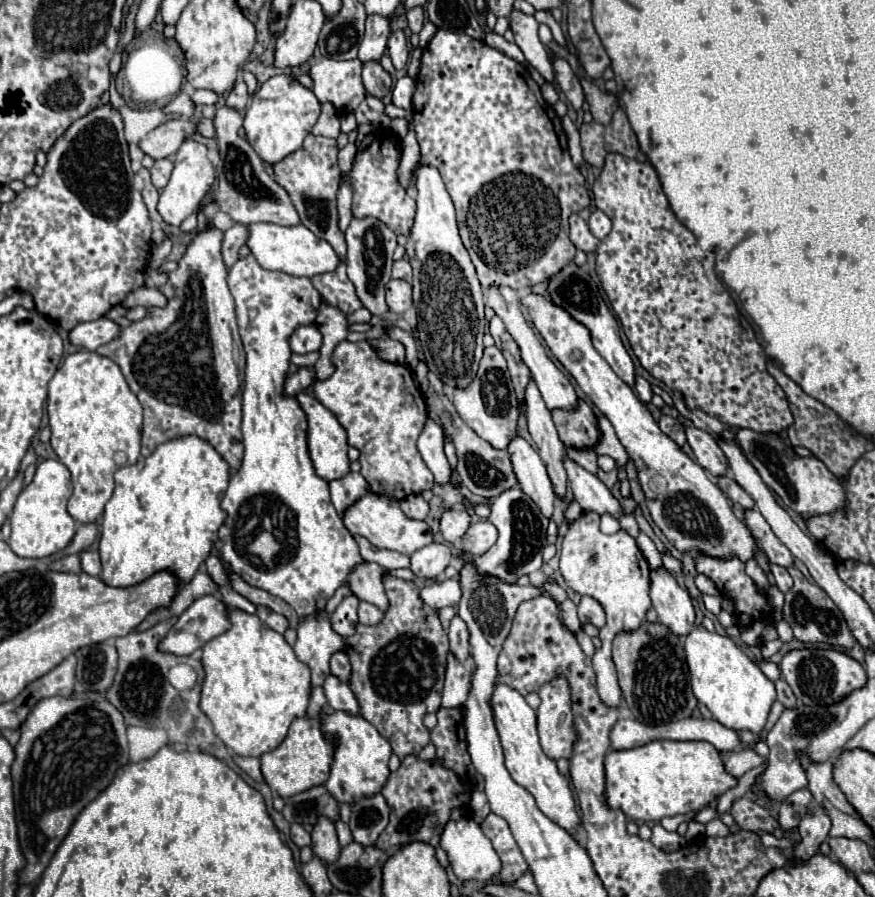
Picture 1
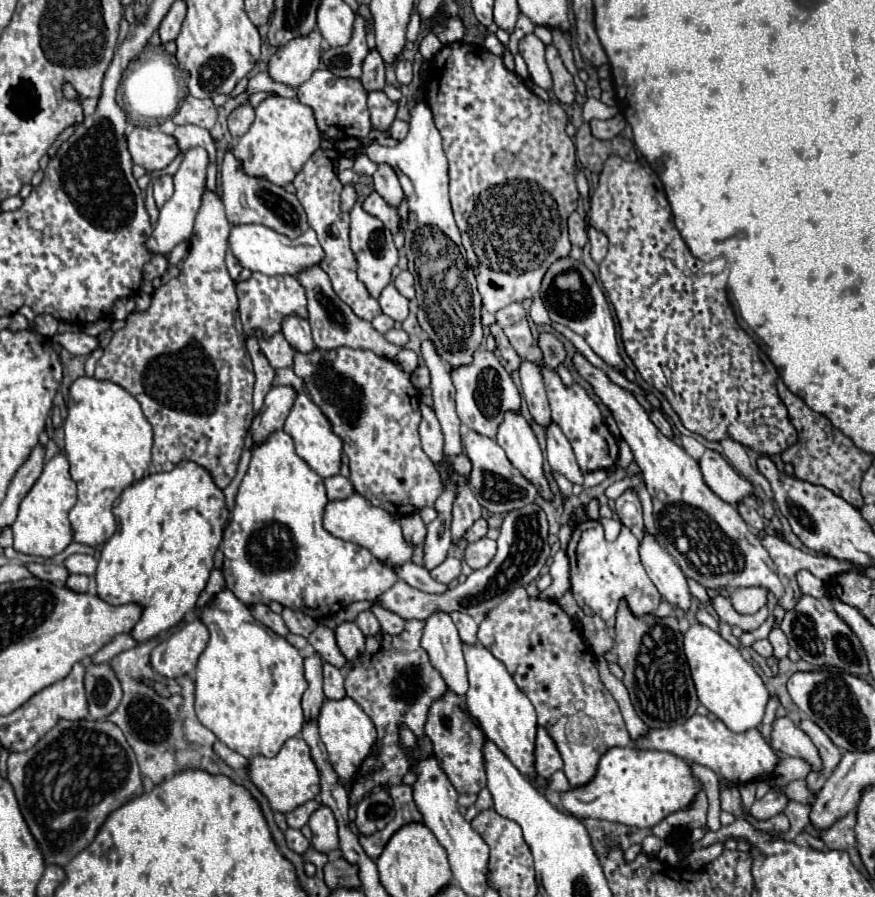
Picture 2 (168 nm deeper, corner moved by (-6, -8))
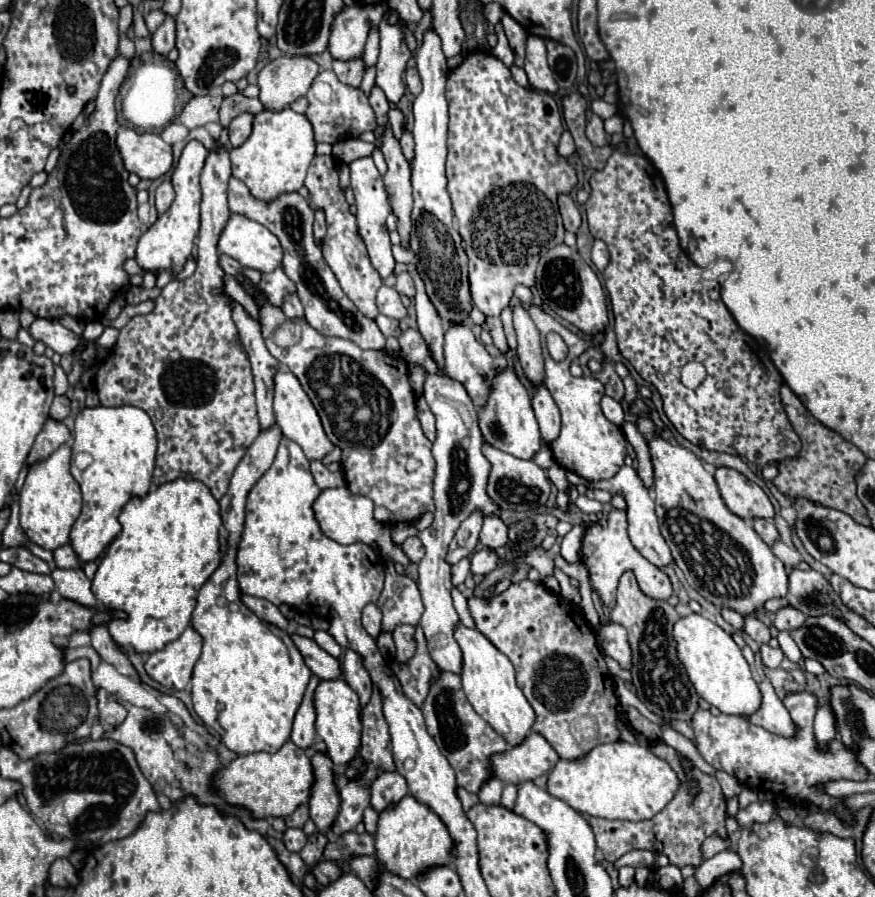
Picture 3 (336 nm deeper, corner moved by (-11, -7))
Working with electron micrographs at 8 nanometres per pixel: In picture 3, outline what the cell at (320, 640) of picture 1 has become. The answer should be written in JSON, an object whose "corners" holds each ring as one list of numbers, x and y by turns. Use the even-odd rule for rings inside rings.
{"corners":[[312,676,310,678,310,684,306,688,306,694,304,694,304,700,296,712,296,718,294,718,294,728,292,728,292,742,306,750,310,754,310,746,316,738,316,708,314,708,314,692,320,684,320,678,318,676]]}

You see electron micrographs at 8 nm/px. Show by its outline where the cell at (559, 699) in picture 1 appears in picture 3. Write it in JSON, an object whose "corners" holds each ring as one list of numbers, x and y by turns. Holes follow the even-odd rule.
{"corners":[[530,732,520,746,492,756,494,778,512,784,536,780,538,776,552,772,556,760,560,760,560,756,548,744,548,740,544,740,544,736,540,736,538,732]]}

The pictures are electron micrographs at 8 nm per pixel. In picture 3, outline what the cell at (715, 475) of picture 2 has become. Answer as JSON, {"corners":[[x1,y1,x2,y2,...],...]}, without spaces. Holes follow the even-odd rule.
{"corners":[[718,466,714,478,722,494,722,500,736,516,744,520,774,516,774,506,770,498,756,482,748,480,744,474,726,466]]}

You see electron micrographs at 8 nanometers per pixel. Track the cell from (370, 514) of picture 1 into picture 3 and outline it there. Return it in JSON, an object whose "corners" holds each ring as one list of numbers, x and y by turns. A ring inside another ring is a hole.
{"corners":[[328,488,322,490,322,494,318,496,318,500,314,502,314,514,316,520,320,522,322,532,340,542,340,544,354,544,354,542,362,542,368,544,370,548,374,548,384,560,392,560,392,562,400,562,404,566,408,566,408,556,404,556,402,546,394,544,390,538,390,526,388,524,380,524,378,520,374,520,374,504,372,500,368,500,366,496,360,494,352,494,348,488]]}

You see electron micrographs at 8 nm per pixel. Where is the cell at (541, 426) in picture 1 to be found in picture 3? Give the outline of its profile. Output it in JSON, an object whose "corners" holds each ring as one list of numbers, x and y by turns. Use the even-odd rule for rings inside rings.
{"corners":[[516,306,514,308,514,328,518,334,518,358,524,370,524,376,536,388,536,384,544,384,544,358,540,348,540,334,534,326,530,314]]}

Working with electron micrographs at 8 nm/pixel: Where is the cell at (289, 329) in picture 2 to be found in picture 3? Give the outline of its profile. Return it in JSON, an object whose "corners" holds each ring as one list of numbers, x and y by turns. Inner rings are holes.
{"corners":[[290,294,284,298,284,304,282,304,282,312,290,318,290,320,296,320,296,318,304,318,304,308,298,300,296,294]]}

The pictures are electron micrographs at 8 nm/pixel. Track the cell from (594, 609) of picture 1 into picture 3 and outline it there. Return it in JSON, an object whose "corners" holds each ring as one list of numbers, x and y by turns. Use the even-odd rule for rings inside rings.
{"corners":[[602,622,600,626,594,628,594,632,596,632,602,652,606,656,614,658,622,668,630,668,632,654,630,654,630,646,626,640,626,630,620,624]]}

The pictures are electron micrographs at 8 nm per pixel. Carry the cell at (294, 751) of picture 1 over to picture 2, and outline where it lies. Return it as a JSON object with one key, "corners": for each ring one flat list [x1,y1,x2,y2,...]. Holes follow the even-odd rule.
{"corners":[[291,737,289,741,285,741,285,745,275,757,263,757,263,755,253,757,249,761,247,773,249,779,255,783,255,787,267,797,271,809,279,813,291,813,295,807,319,795,319,773,311,759,307,743,301,737]]}

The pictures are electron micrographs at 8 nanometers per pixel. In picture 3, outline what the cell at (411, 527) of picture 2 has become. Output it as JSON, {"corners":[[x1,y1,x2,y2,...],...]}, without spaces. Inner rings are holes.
{"corners":[[410,536,404,540,402,544,402,550,406,552,406,556,412,560,412,562,420,562,422,556,424,556,424,550,422,550,422,542,418,536]]}

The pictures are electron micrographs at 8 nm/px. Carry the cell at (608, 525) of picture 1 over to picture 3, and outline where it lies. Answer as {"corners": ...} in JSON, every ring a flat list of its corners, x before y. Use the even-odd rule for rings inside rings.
{"corners":[[580,496,574,504,576,504,584,514,600,514,600,512,602,512,602,504,596,502,596,500,590,500,588,496]]}

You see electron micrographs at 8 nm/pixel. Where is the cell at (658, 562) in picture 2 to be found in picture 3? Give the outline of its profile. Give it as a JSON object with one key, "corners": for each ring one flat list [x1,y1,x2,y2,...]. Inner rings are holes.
{"corners":[[622,466,620,472,614,478,610,478,610,480,598,480,598,482,584,480,582,476,576,476,576,472,566,472,566,478,568,478,570,484,580,484,580,486,586,486,586,488,600,488,600,490,608,490,610,494,624,496,624,500,628,502,628,534,630,534,630,540,632,540,634,548,648,562,652,562,658,568,664,568,664,566,674,564,674,558,670,554,670,548,668,548,664,536,660,536,660,528,658,528,658,520,656,520,656,510,654,510,654,498,644,488,644,484,640,482,640,478,638,478,638,474,636,474,634,468]]}

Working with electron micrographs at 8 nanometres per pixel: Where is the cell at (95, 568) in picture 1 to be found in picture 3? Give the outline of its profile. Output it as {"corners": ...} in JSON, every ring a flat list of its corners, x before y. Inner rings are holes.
{"corners":[[70,544,66,546,60,546,56,552,54,552,54,562,58,568,82,568,84,564,80,562,80,558,76,556,76,552,72,550]]}

